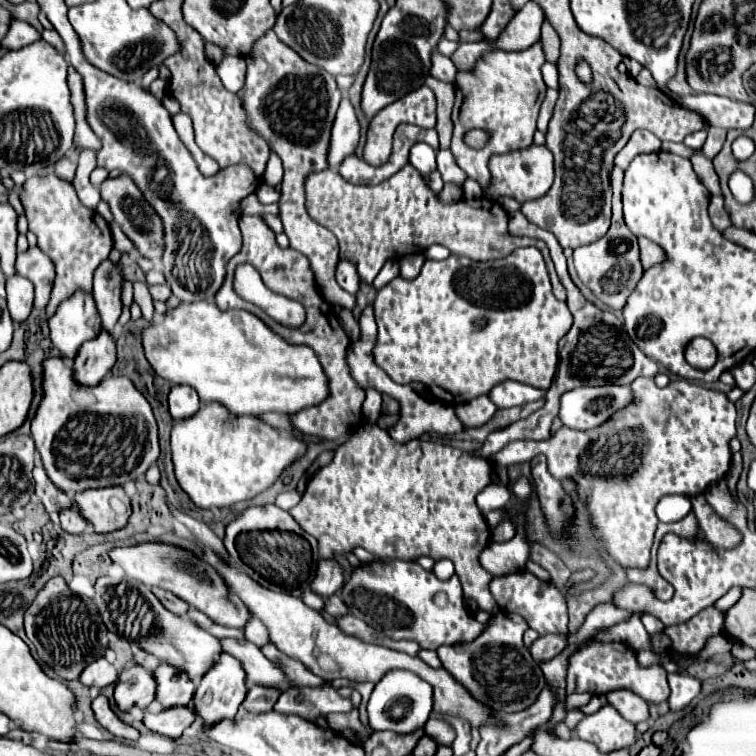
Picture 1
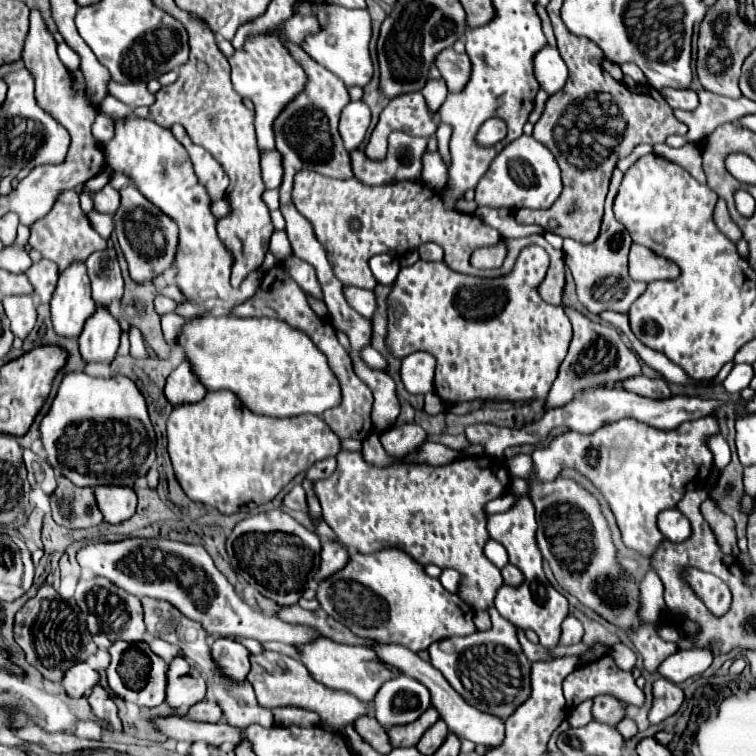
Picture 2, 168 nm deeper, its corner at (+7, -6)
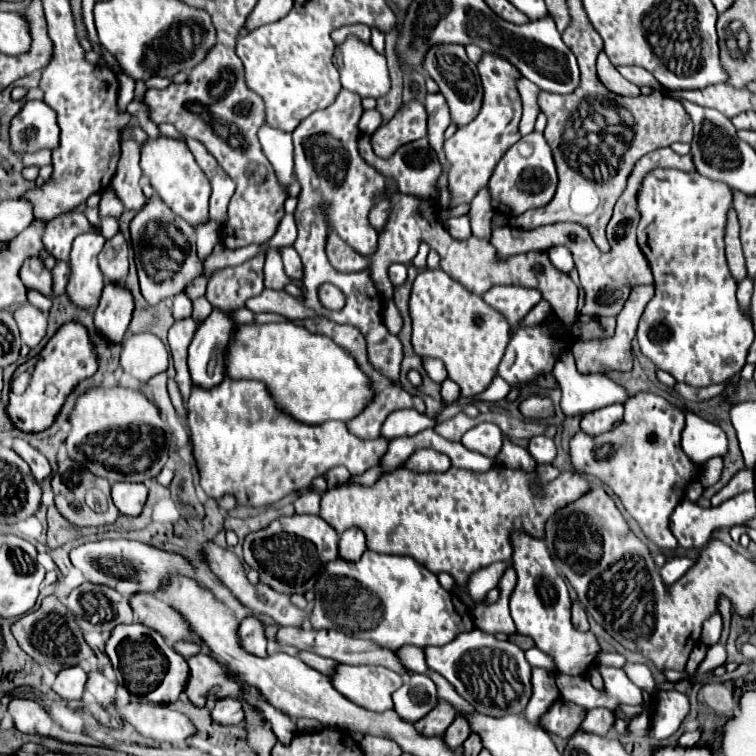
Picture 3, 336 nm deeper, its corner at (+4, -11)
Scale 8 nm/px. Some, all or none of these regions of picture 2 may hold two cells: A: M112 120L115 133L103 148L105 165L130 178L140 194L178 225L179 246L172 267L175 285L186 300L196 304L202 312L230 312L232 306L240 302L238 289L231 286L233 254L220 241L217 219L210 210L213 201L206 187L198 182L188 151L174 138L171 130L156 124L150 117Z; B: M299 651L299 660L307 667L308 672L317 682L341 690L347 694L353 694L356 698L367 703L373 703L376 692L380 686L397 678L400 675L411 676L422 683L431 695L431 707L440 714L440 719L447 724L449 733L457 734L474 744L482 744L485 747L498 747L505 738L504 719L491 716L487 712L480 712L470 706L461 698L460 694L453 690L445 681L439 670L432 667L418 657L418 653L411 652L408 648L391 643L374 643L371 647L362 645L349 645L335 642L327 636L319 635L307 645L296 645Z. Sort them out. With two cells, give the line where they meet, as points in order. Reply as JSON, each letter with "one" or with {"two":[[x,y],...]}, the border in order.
{"A":"one","B":{"two":[[371,646],[382,661],[390,666],[394,665],[402,673]]}}

